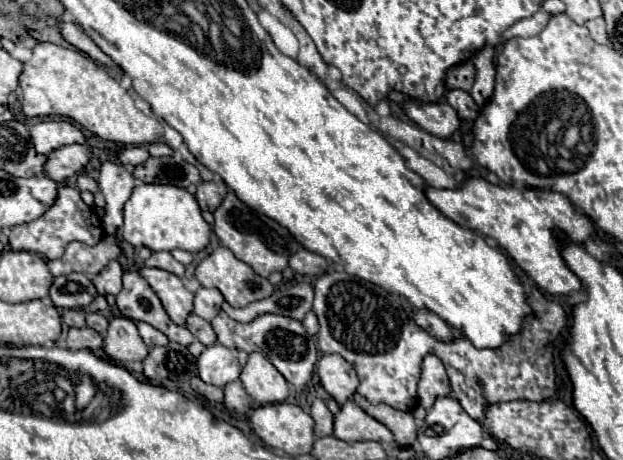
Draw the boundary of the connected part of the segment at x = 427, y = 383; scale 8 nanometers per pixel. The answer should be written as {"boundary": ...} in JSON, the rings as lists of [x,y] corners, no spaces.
{"boundary":[[[429,354],[423,360],[421,380],[419,380],[419,388],[417,388],[419,404],[425,410],[429,410],[439,396],[449,396],[449,392],[451,392],[451,388],[449,388],[449,378],[443,368],[443,362],[437,356]]]}

